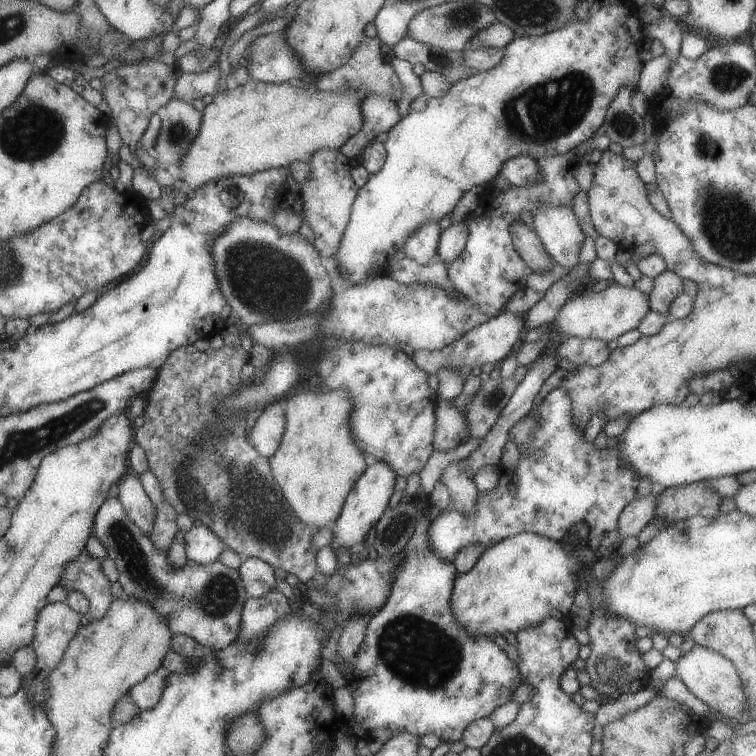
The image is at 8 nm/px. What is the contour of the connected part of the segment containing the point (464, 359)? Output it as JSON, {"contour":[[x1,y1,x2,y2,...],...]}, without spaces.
{"contour":[[501,312,496,317,490,318,488,322,477,325,452,344,444,346,441,350,428,351,425,349,414,350,411,360,424,370,428,376,438,376,440,368,454,368,459,370,464,367,483,366,486,363,500,365,506,360,523,341,526,331,526,314,514,314,514,312]]}

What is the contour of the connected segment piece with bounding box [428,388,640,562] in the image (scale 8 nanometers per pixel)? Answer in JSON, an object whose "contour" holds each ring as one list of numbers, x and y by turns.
{"contour":[[554,388,552,392,548,392,546,398,540,404,536,404,536,408,529,413,536,424,528,442,530,448,526,448,524,454,520,452,515,469,507,469,502,464,498,464,502,474,500,480,492,490,478,492,476,508,474,508,476,512,470,512,469,516,464,516,451,507,444,512,436,512,433,517,430,517,428,542,432,546,432,552,436,552,436,556,448,562,454,562,456,554,469,545,480,544,492,547,500,540,520,532,530,532,552,540,561,540,576,522,588,524,589,546,598,560,610,554,619,553,623,540,620,540,618,520,624,508,635,500,638,486,640,486,640,476,628,464,624,464,624,460,620,460,622,446,618,444,618,437,609,440,606,448,601,450,595,448,594,442,586,441,584,430,572,424,572,400,564,388]]}

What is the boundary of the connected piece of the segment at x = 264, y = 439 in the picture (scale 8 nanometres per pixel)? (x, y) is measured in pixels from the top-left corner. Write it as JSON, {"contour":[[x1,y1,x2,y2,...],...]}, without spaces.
{"contour":[[274,402,263,408,251,420,249,442,266,459,272,458,280,447,286,428,284,403]]}

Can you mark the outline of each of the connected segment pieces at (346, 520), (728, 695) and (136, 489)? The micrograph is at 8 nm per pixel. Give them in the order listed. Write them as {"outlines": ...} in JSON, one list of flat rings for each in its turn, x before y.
{"outlines":[[[370,460,368,468,358,481,352,491,346,498,346,503,340,512,338,519,332,524,332,540,331,549,346,548,346,550,356,551,362,547,366,540,368,532,375,527,378,520,382,518,384,510,390,504,390,498,395,491,396,472,383,461]],[[694,646,688,654,681,656,676,662,677,678,680,678,694,696,698,696,714,711,719,712,722,717,741,718,744,717,748,696,744,692,742,678,736,671,736,666,728,658,702,646]],[[129,471,118,480,117,484,118,500,120,500,126,516,149,537,154,528,157,510,152,504,152,500,146,495,141,480]]]}

